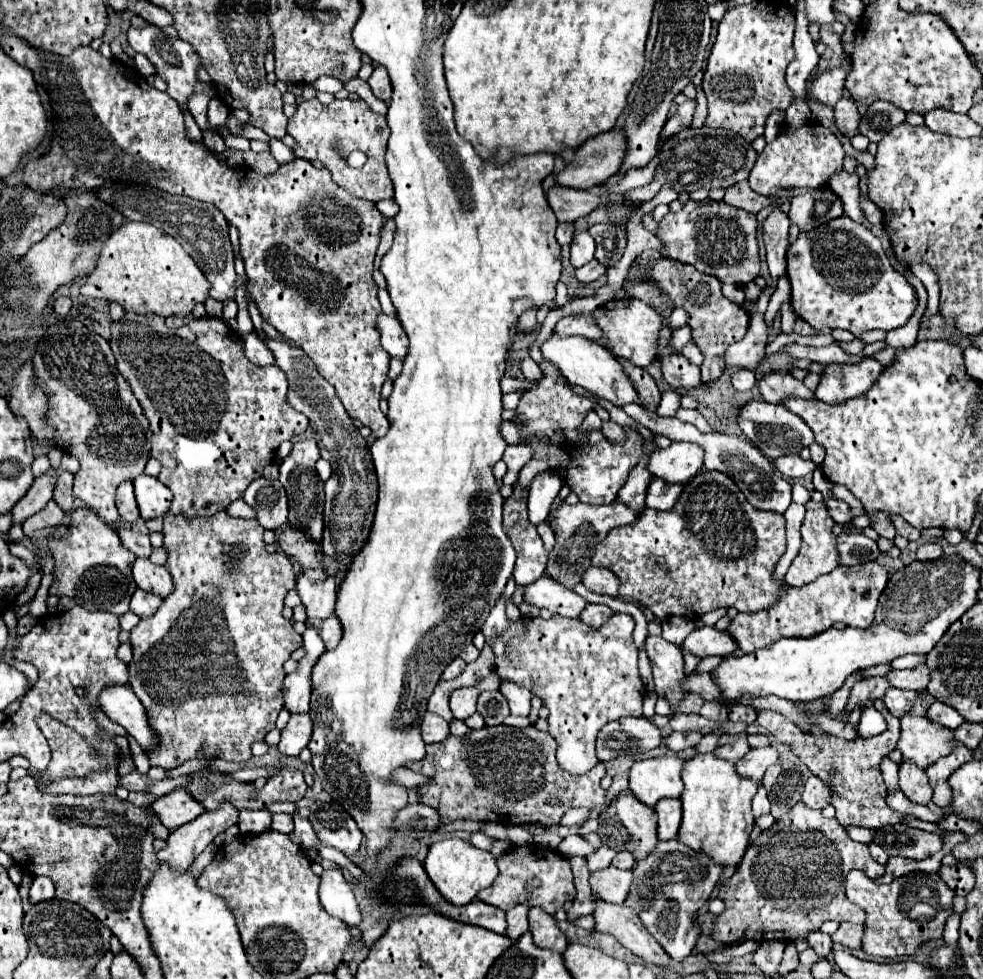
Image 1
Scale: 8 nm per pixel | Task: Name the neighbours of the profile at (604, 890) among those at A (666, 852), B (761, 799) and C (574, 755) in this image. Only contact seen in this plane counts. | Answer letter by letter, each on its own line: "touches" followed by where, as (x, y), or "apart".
A: touches (630, 886)
B: apart
C: apart

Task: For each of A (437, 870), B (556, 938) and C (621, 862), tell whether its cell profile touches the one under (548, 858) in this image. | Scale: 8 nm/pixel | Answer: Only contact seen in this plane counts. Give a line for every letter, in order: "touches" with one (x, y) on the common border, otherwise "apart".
A: touches (493, 881)
B: touches (542, 909)
C: apart

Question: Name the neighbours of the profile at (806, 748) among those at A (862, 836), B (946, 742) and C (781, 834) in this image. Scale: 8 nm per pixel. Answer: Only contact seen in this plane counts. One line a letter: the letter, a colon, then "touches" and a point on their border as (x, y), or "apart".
A: touches (861, 826)
B: touches (899, 732)
C: touches (839, 822)

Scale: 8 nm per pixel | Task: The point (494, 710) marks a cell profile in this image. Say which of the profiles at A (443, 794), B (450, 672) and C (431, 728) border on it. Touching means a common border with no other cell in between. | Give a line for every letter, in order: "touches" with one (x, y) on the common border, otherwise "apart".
A: touches (493, 726)
B: apart
C: apart

